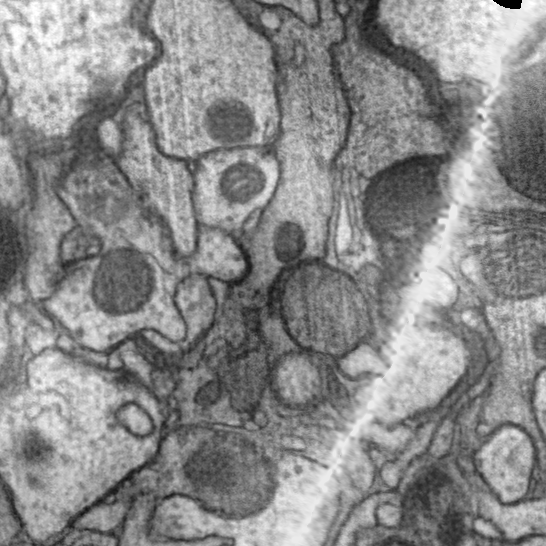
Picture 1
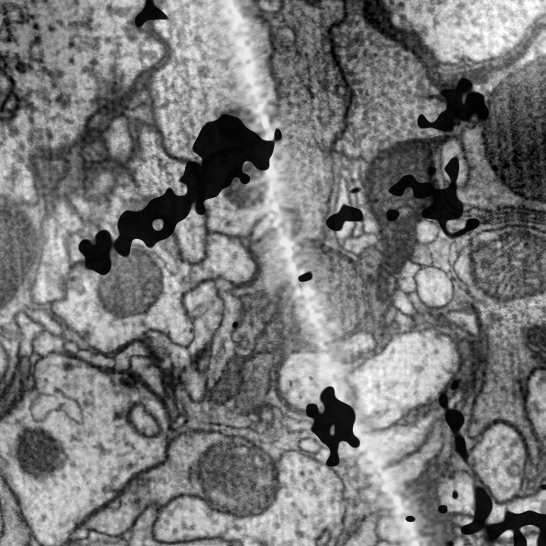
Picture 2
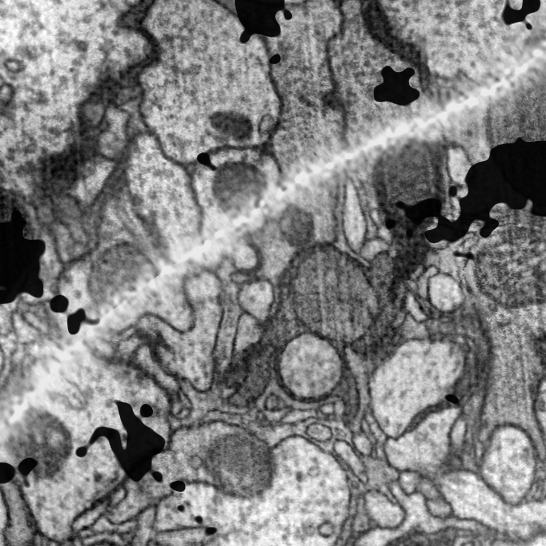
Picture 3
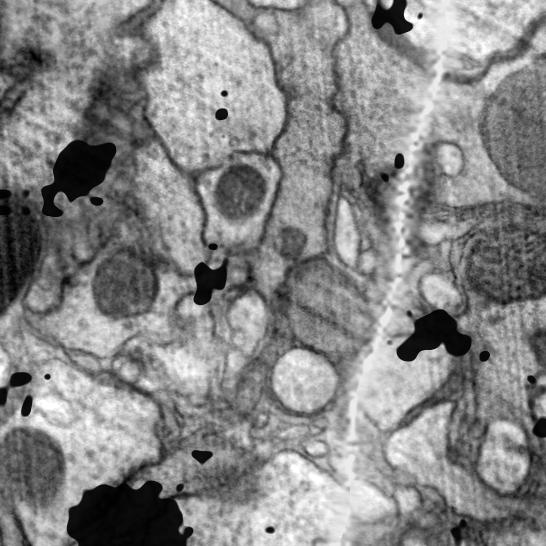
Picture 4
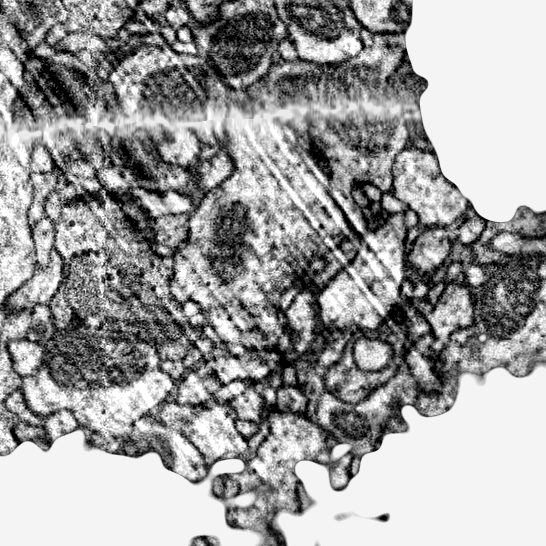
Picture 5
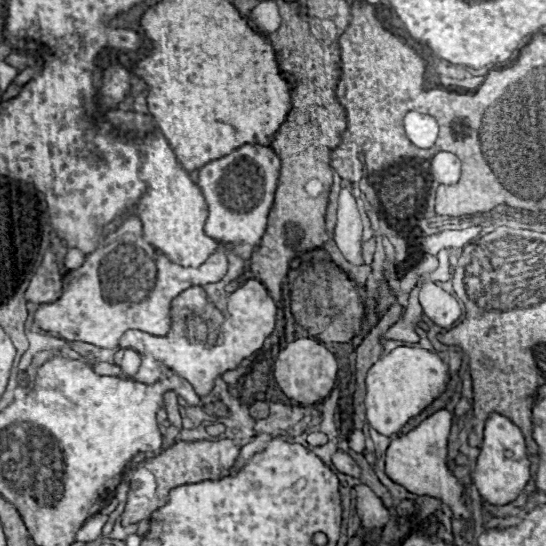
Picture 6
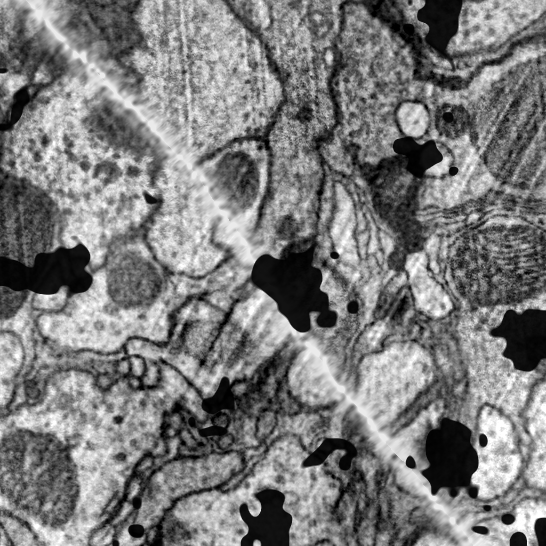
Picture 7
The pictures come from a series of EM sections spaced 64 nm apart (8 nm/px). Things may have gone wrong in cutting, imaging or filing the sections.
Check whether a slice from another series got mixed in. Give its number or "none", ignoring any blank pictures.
5

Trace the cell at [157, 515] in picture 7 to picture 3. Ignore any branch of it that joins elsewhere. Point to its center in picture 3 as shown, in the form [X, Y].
[186, 459]

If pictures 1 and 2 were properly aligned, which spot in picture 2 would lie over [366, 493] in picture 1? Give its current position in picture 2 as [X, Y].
[368, 511]

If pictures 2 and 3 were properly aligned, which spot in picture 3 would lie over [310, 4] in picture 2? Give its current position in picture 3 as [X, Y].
[306, 18]

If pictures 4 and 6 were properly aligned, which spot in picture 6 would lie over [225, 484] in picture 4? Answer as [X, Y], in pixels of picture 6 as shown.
[227, 475]

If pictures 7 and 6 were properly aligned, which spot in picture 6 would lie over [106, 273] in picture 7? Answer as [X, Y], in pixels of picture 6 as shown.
[99, 265]

